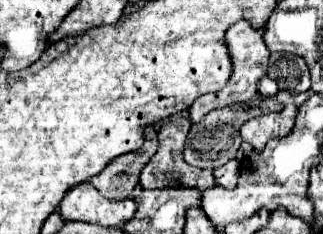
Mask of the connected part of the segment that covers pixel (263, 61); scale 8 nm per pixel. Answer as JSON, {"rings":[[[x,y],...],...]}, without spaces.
{"rings":[[[238,21],[236,25],[232,25],[232,29],[228,29],[226,33],[226,45],[230,49],[230,57],[232,57],[232,65],[234,65],[234,73],[228,81],[228,85],[218,91],[218,93],[208,93],[208,95],[202,95],[198,97],[192,107],[190,107],[190,123],[198,123],[206,113],[214,111],[214,109],[220,109],[220,107],[226,107],[226,105],[234,105],[234,103],[244,103],[248,99],[252,99],[254,95],[258,95],[258,81],[260,77],[266,75],[266,67],[268,67],[268,57],[270,57],[270,51],[268,47],[264,45],[264,39],[262,39],[262,31],[256,31],[252,29],[246,21]]]}

